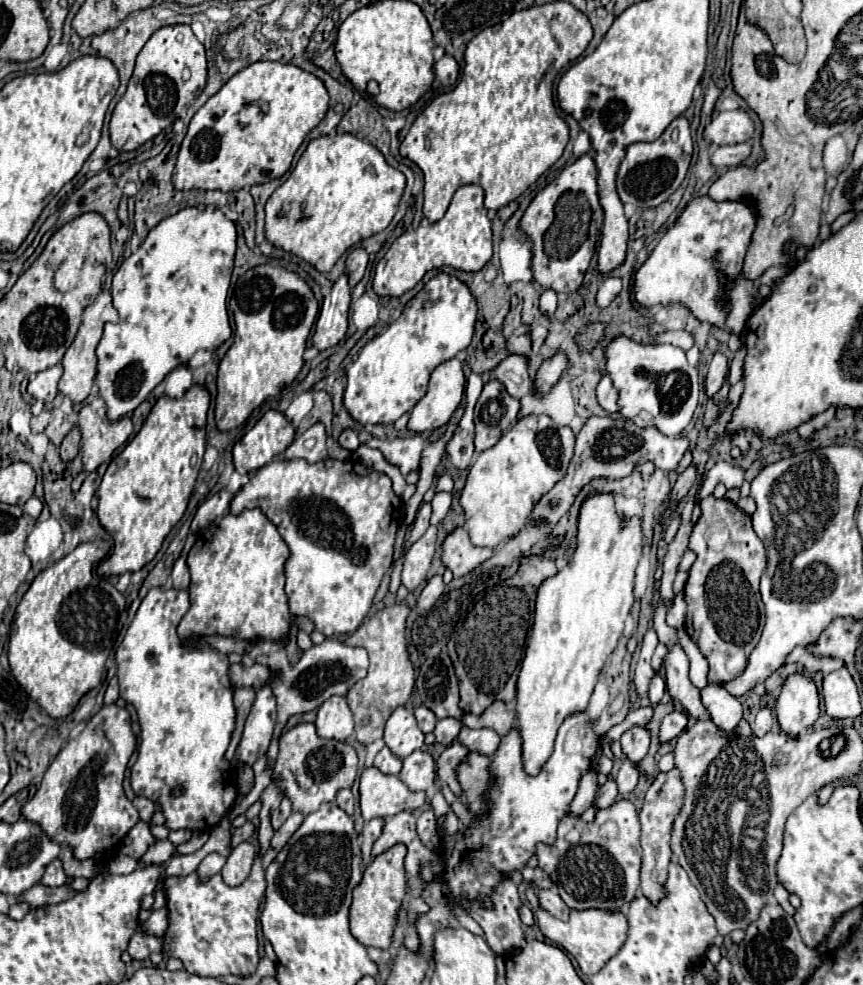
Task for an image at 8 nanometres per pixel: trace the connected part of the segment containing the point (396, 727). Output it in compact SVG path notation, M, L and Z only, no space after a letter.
M399 706L387 720L383 742L391 748L393 754L399 758L407 758L411 752L421 748L423 732L419 730L413 712Z

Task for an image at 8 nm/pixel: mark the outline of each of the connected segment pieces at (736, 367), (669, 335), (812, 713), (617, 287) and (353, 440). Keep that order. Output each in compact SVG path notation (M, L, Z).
M741 346L735 354L733 354L733 360L729 364L729 382L731 384L737 384L741 380L741 366L743 366L743 358L745 358L745 348Z
M679 330L679 332L661 332L653 340L655 340L655 344L673 344L673 346L679 346L683 350L693 346L693 338L685 330Z
M791 674L775 702L779 726L785 734L801 734L819 718L819 692L811 676Z
M615 276L605 278L605 282L599 286L599 292L597 292L597 304L601 308L609 306L619 292L621 292L621 278L615 278Z
M343 430L343 434L339 436L339 440L337 440L337 442L339 442L339 446L341 446L341 448L351 450L351 452L353 452L353 450L357 450L357 448L359 448L359 444L361 444L361 442L359 442L359 438L357 438L357 434L355 434L353 430Z

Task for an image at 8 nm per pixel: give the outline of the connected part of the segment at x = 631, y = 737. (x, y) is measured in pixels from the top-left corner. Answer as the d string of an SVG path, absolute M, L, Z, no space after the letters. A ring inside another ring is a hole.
M633 726L631 730L627 730L623 736L621 736L621 746L623 746L623 752L629 760L633 760L635 764L639 764L647 750L649 750L649 728L647 726Z

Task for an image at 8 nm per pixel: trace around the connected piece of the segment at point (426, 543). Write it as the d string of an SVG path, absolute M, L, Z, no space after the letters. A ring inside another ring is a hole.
M429 526L427 532L405 552L401 568L401 584L409 592L419 588L419 584L425 580L427 570L431 566L431 558L435 554L435 540L437 540L437 528Z

